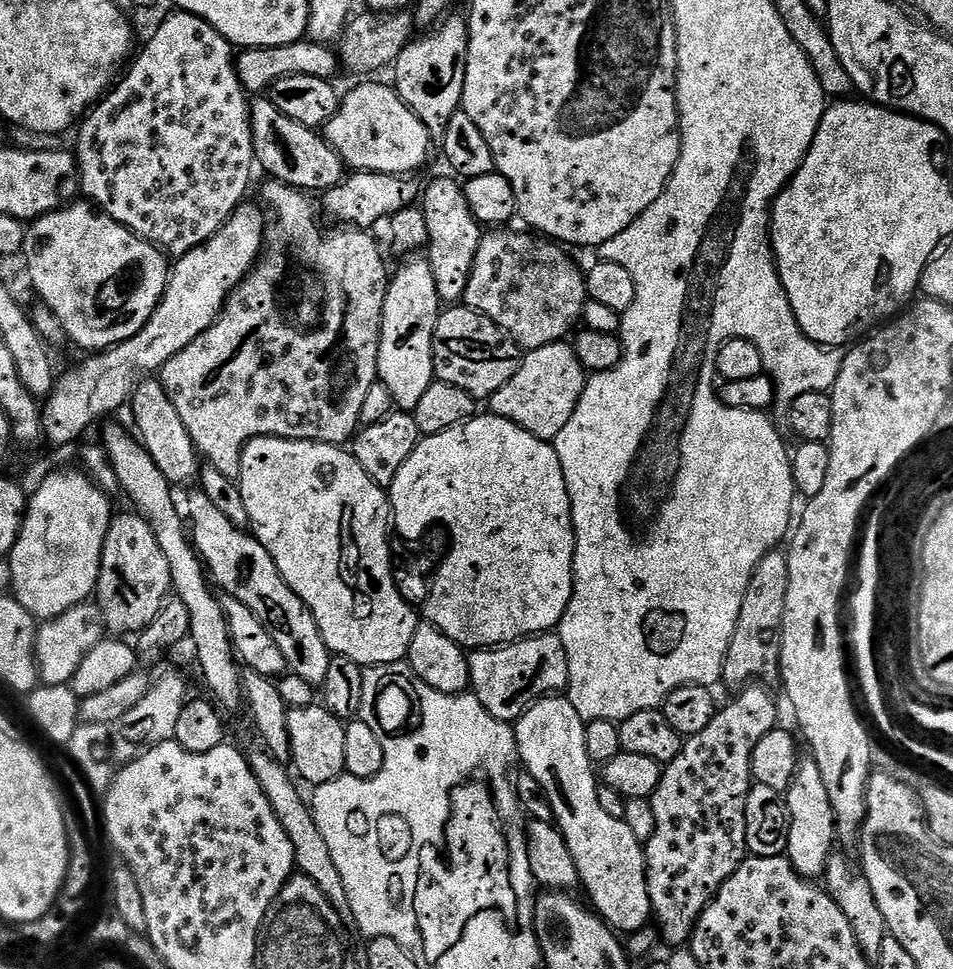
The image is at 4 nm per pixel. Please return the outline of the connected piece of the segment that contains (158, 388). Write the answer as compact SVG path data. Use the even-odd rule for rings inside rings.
M145 378L132 391L130 409L132 420L136 423L135 431L142 441L144 449L154 458L158 470L166 474L168 483L173 486L188 484L197 479L202 467L202 457L197 452L186 426L182 422L182 414L174 410L174 402L166 394L164 385L156 378Z

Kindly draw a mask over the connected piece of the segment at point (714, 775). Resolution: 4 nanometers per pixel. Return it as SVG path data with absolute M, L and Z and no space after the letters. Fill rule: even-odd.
M749 686L739 689L733 695L736 697L725 708L723 705L717 711L716 717L710 722L710 726L706 726L706 730L702 730L698 734L687 737L678 758L674 758L669 764L663 765L658 790L654 790L654 794L650 797L654 810L656 832L644 844L644 865L648 868L648 893L652 903L652 915L655 923L660 923L658 936L663 943L665 940L668 944L676 944L672 946L684 946L691 941L692 929L696 927L698 917L704 913L708 903L716 897L717 890L728 881L730 874L734 874L734 870L738 870L740 863L749 855L748 843L746 842L746 798L754 783L752 779L754 749L758 746L758 742L762 742L762 738L766 738L766 734L770 734L778 727L779 720L776 719L780 716L779 710L776 709L776 700L768 691L769 689L764 686Z

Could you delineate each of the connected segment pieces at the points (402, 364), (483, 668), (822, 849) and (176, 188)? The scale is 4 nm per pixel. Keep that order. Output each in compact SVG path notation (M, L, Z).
M416 254L401 264L404 265L397 272L395 269L391 273L386 302L382 306L376 375L379 383L390 390L392 403L399 411L415 413L419 400L436 380L432 335L438 326L442 302L427 258Z
M555 631L525 636L498 648L478 648L468 652L471 695L486 706L494 718L515 722L537 700L560 694L568 687L566 646Z
M804 758L796 765L796 774L788 785L786 793L790 810L790 838L788 839L788 860L805 878L823 877L826 862L837 843L836 815L834 806L830 806L830 794L826 794L826 785L822 782L822 773L810 758Z
M169 11L169 16L156 28L156 33L148 40L148 45L135 53L134 59L127 65L126 71L119 77L118 83L79 121L80 133L76 136L74 155L80 166L81 193L105 216L114 222L129 228L134 234L141 236L156 245L161 252L172 258L186 255L190 250L205 244L218 230L222 230L224 223L232 217L239 204L245 203L248 187L252 184L252 168L256 164L256 151L252 141L252 113L250 111L250 96L245 92L242 82L236 73L234 63L234 45L214 26L210 26L193 12Z

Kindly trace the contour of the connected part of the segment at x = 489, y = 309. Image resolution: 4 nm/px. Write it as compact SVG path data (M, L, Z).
M500 226L495 230L485 231L481 235L480 241L478 242L478 250L474 254L474 266L470 270L470 282L466 282L466 294L462 301L463 307L474 310L486 318L490 318L490 322L494 322L503 332L510 334L510 338L514 338L514 342L518 342L521 348L525 350L541 348L547 344L559 344L567 337L564 335L568 331L571 333L577 327L575 324L578 324L578 321L581 319L584 302L588 299L588 285L586 283L585 273L582 271L582 268L580 272L579 266L564 253L567 251L559 243L553 242L539 234L533 234L528 230L523 230L524 232L507 232L508 230L507 227Z

